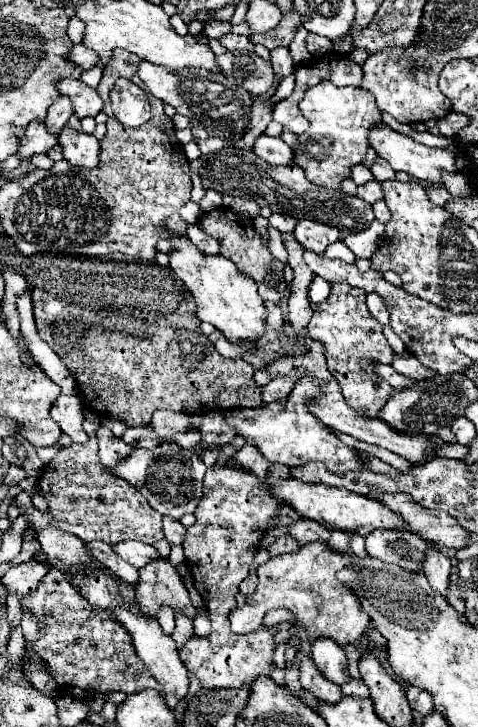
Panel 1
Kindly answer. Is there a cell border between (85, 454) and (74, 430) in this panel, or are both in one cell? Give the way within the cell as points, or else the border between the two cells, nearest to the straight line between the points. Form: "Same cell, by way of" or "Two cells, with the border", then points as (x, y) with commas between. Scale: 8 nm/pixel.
Two cells, with the border (73, 444), (88, 444), (89, 435), (84, 431), (83, 428), (83, 422), (85, 420)

